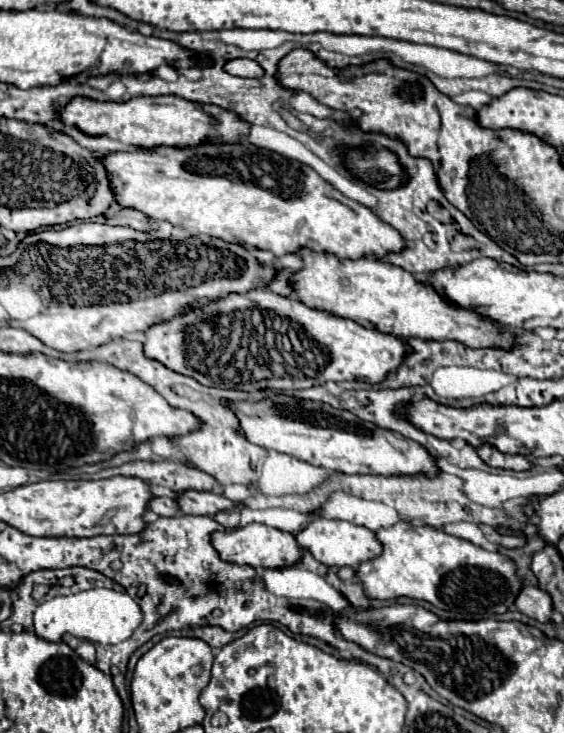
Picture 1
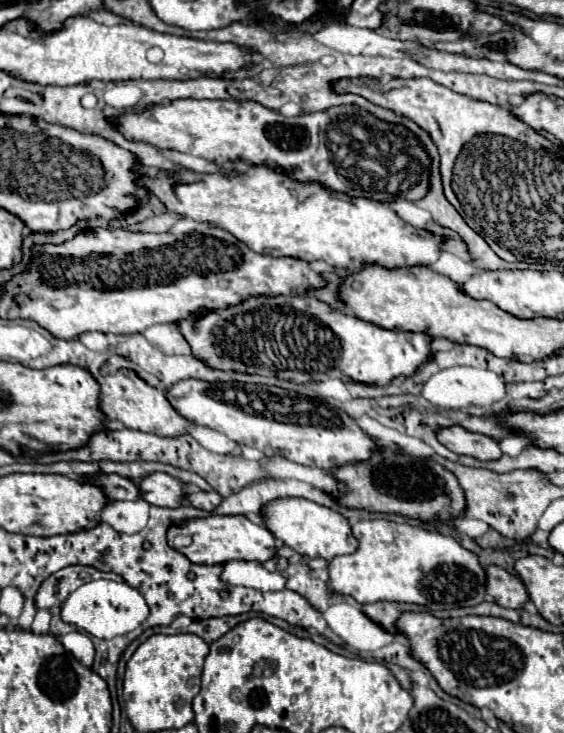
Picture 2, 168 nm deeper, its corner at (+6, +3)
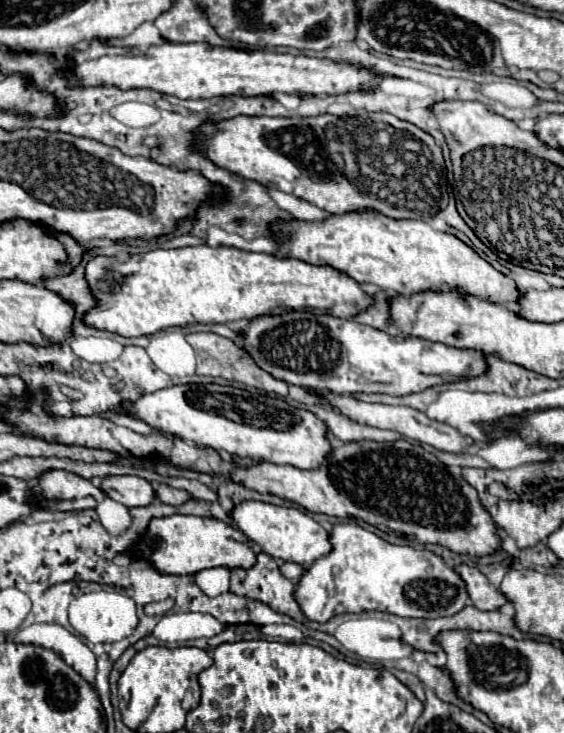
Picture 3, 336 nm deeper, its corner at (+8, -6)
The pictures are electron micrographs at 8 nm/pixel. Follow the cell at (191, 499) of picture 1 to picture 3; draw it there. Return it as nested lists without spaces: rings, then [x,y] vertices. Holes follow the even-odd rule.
[[[106,475],[100,481],[100,489],[106,497],[126,507],[142,507],[154,501],[154,487],[136,475]]]

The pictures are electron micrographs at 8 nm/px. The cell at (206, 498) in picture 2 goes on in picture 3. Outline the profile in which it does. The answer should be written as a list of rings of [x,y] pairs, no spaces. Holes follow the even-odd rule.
[[[160,483],[156,489],[154,489],[154,495],[156,499],[160,499],[162,503],[168,503],[168,505],[180,505],[184,501],[188,501],[188,493],[186,491],[180,491],[180,489],[174,489],[166,483]]]

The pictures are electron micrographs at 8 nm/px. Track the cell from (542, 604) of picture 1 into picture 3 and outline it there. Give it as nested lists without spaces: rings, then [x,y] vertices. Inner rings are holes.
[[[456,565],[454,571],[466,583],[466,591],[468,591],[468,597],[472,599],[474,607],[478,607],[482,611],[494,611],[506,603],[506,597],[502,597],[502,593],[494,585],[490,585],[486,575],[482,575],[476,567]]]

